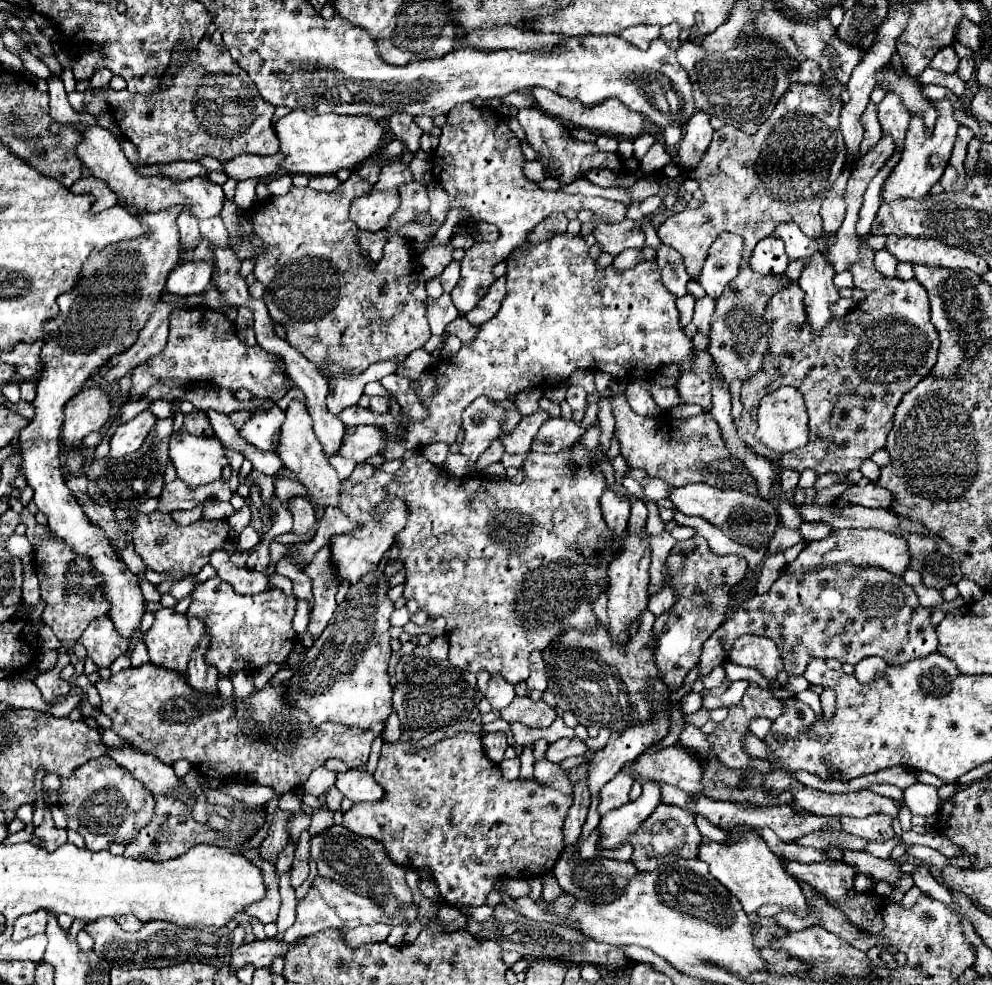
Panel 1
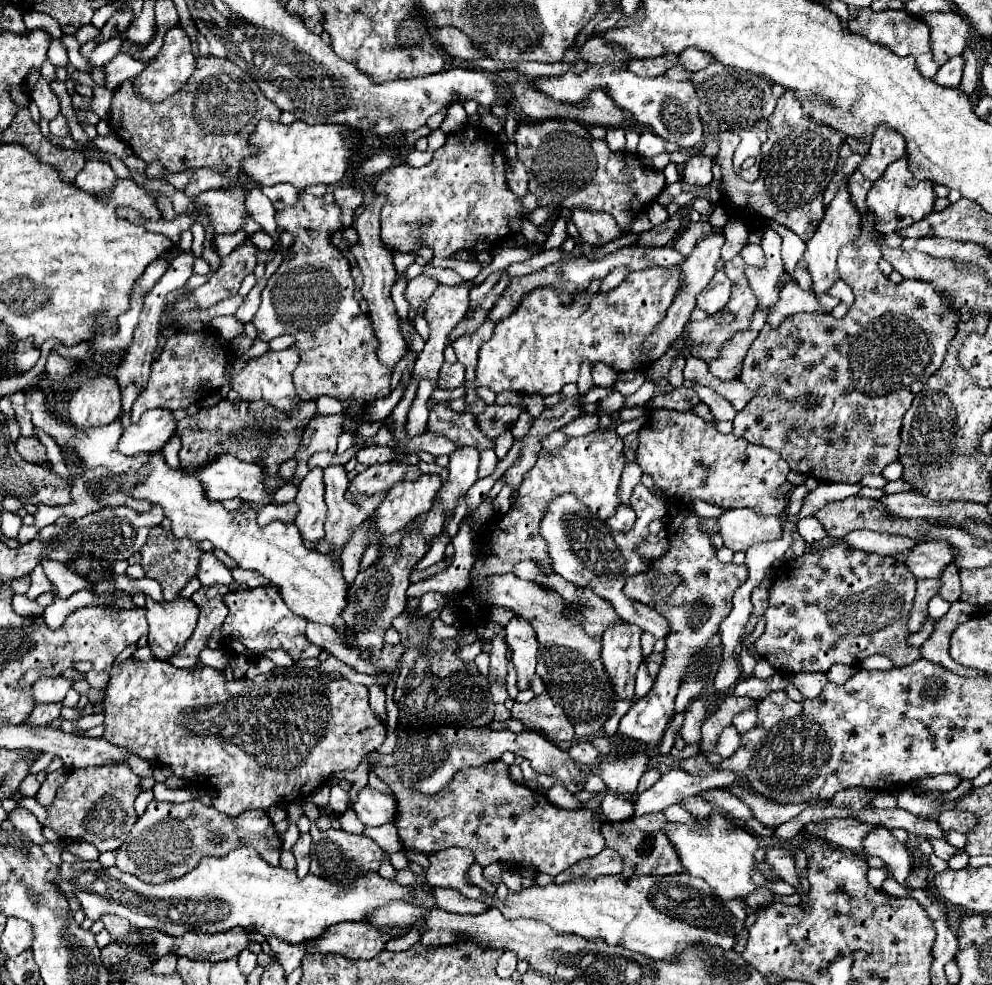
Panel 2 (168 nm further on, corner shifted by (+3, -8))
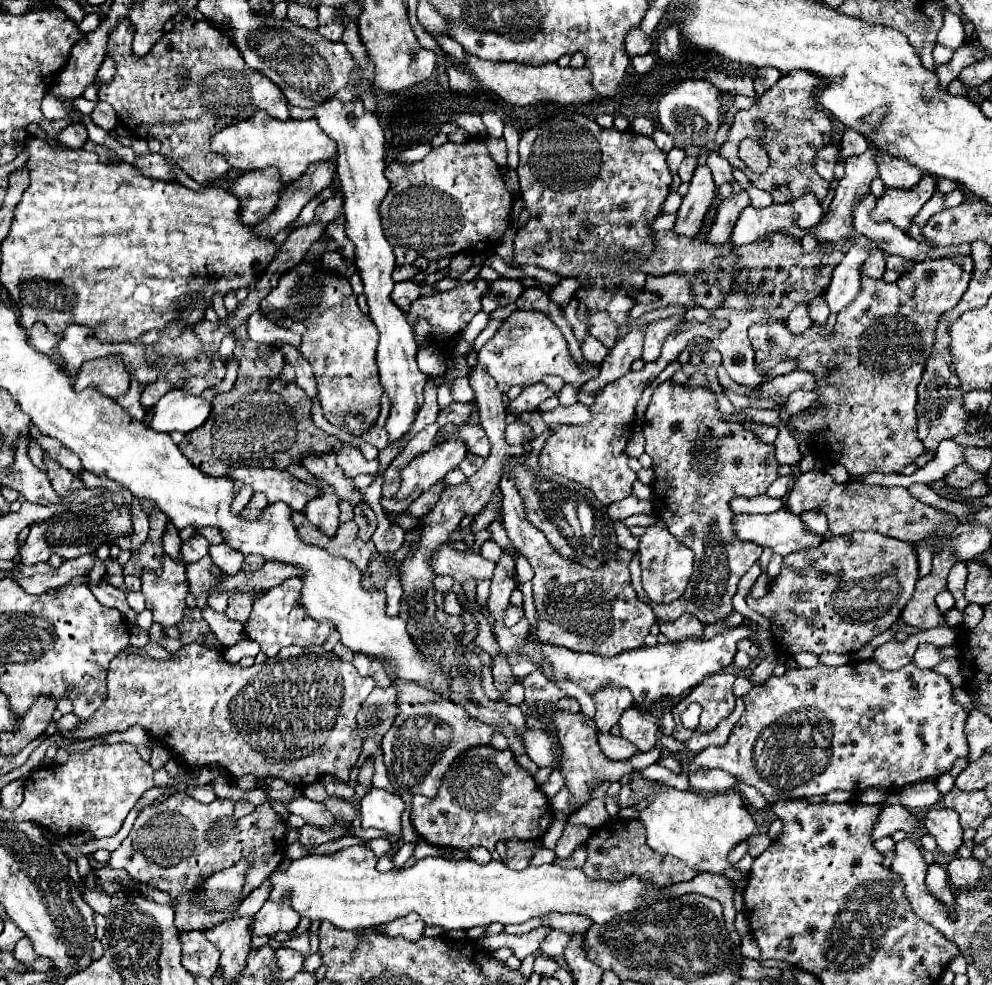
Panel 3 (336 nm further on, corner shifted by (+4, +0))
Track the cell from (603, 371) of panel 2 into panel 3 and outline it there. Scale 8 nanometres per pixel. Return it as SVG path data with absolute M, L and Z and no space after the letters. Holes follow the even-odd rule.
M586 335L584 343L582 343L582 353L584 353L584 357L586 357L588 363L600 365L604 361L604 357L608 355L608 349L598 339L592 339L590 335Z

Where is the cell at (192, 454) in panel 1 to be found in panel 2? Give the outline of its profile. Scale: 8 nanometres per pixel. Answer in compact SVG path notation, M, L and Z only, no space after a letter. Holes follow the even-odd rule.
M221 455L213 463L193 471L203 481L209 499L233 499L239 497L249 503L267 505L273 501L273 493L265 489L265 475L257 463L245 463L231 455Z

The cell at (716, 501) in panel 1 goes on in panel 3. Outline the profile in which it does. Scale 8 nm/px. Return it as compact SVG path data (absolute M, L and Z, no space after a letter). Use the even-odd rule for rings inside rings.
M784 507L768 515L736 513L732 517L732 527L740 541L766 545L778 555L790 555L792 551L800 551L800 547L814 547L824 539L806 531L800 517Z

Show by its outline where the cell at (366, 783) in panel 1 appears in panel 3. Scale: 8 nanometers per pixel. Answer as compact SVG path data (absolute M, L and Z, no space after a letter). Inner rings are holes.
M372 787L360 801L362 805L362 827L382 829L386 833L400 835L400 815L404 811L404 801L384 789Z

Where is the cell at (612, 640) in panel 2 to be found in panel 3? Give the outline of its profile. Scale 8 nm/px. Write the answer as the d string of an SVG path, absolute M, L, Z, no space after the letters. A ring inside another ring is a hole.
M602 687L592 695L596 705L596 729L598 733L608 733L620 719L620 715L634 703L632 693L624 687Z

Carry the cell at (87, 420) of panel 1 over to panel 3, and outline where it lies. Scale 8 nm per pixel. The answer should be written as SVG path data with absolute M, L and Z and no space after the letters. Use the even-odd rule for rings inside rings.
M104 357L84 363L78 371L78 383L94 385L110 399L120 399L130 385L130 375L120 357Z

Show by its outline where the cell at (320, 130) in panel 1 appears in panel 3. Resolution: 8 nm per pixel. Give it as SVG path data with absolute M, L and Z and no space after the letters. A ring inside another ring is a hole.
M256 111L250 119L240 125L226 127L218 131L212 139L212 151L226 157L226 161L240 171L258 171L266 167L276 167L280 171L282 183L296 181L308 165L318 161L330 161L336 157L336 143L320 129L316 119L286 119L278 121L266 111Z

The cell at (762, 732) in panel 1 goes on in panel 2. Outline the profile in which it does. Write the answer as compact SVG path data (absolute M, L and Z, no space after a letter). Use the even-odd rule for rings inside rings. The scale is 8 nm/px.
M753 703L753 707L747 707L745 711L741 711L741 715L737 715L733 719L733 725L737 727L739 733L749 731L751 727L755 727L755 723L757 723L757 705L755 703Z

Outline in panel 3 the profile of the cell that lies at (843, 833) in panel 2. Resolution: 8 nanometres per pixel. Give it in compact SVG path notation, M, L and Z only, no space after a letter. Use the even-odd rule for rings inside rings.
M886 805L876 817L872 831L870 831L870 837L872 837L872 841L876 841L882 837L890 837L898 829L910 833L914 827L916 827L916 817L906 807Z

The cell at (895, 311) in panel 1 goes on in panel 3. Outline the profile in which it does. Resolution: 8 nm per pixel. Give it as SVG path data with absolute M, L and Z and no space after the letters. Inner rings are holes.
M970 255L918 261L914 263L912 271L904 273L894 283L872 279L862 271L862 289L858 297L838 313L838 321L828 335L820 333L824 327L820 323L812 323L802 335L794 335L786 323L778 321L768 325L752 325L748 329L750 343L756 353L754 361L760 369L770 373L778 363L794 359L798 369L814 375L814 391L818 393L818 399L810 409L792 415L788 429L810 435L810 451L816 459L830 459L840 463L846 467L850 477L856 477L864 473L898 473L904 465L912 463L918 455L924 453L920 439L916 439L916 387L932 353L936 325L940 323L940 317L946 311L952 311L960 301L972 277L972 267L974 265Z

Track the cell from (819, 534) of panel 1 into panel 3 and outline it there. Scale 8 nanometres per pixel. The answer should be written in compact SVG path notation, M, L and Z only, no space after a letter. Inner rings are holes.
M802 511L800 519L804 527L814 535L828 535L828 523L820 511Z

